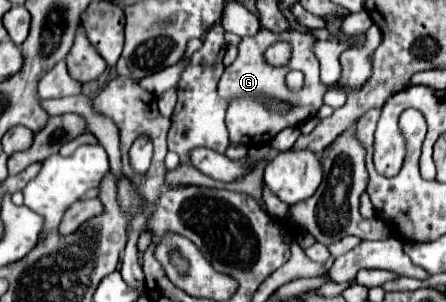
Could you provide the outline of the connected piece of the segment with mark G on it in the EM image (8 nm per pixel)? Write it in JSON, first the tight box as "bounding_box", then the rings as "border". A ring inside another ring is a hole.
{"bounding_box":[218,31,326,145],"border":[[[258,31],[254,37],[244,37],[242,43],[238,45],[238,57],[236,61],[226,67],[220,83],[218,83],[218,95],[222,99],[234,99],[230,101],[226,109],[226,127],[230,133],[230,143],[240,143],[240,145],[262,145],[270,143],[274,135],[278,135],[286,127],[298,127],[302,121],[314,117],[322,105],[322,97],[326,93],[326,85],[320,83],[318,77],[318,59],[312,53],[312,43],[316,41],[314,35],[300,33],[300,31],[288,31],[286,35],[270,35],[270,31]],[[286,41],[292,47],[290,61],[282,65],[280,69],[270,69],[268,61],[264,59],[264,53],[270,45]],[[290,69],[300,69],[306,75],[304,89],[298,93],[290,93],[284,83],[284,75]],[[276,99],[278,103],[290,105],[288,111],[272,111],[266,101]]]}

